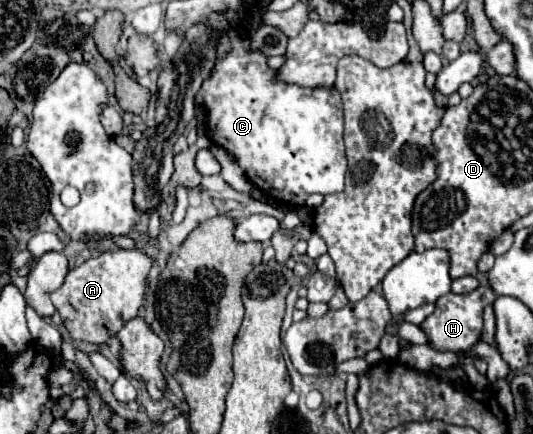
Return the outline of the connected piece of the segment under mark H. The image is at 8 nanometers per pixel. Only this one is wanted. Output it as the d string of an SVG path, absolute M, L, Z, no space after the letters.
M478 286L476 290L468 294L454 294L448 292L442 298L436 300L436 310L420 324L420 328L426 332L430 346L436 350L466 350L480 342L482 338L482 312L488 304L494 304L496 294L492 288Z

